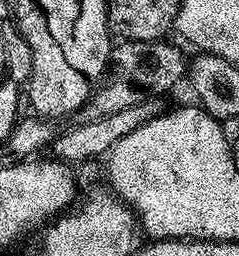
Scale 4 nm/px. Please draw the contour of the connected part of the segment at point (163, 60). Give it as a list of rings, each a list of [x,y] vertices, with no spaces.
[[[125,39],[116,42],[111,49],[111,57],[102,79],[99,80],[86,105],[77,112],[79,123],[97,121],[121,109],[129,109],[149,99],[159,99],[166,91],[171,91],[179,82],[184,82],[189,71],[188,56],[183,56],[168,41],[133,41]]]

